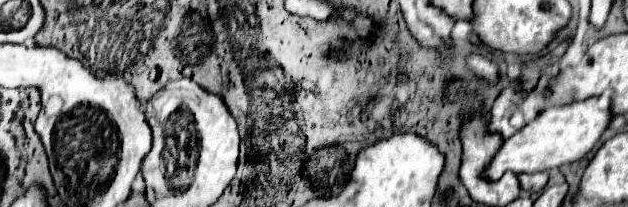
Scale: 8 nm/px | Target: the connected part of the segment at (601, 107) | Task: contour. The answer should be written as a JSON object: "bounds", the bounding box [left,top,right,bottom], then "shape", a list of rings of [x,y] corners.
{"bounds":[482,91,612,181],"shape":[[[608,91],[600,99],[574,101],[564,107],[548,107],[544,109],[532,123],[524,129],[516,131],[510,139],[506,139],[488,165],[482,171],[482,177],[488,181],[498,181],[506,171],[516,175],[520,173],[536,173],[550,171],[564,163],[572,163],[582,159],[598,141],[598,137],[606,131],[612,115],[610,115],[610,97]]]}

